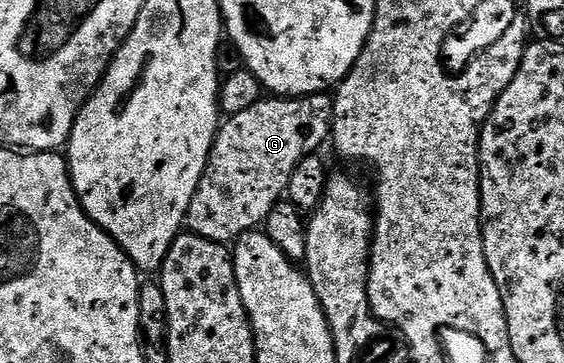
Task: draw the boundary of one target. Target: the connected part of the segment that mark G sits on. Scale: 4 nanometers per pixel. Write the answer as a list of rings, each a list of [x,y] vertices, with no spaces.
[[[326,93],[263,97],[250,109],[229,116],[218,128],[206,173],[200,177],[200,185],[190,202],[185,226],[201,239],[223,245],[229,244],[229,239],[241,240],[253,227],[261,228],[275,205],[287,194],[294,166],[304,157],[315,154],[318,146],[331,138],[333,126],[334,101]]]

